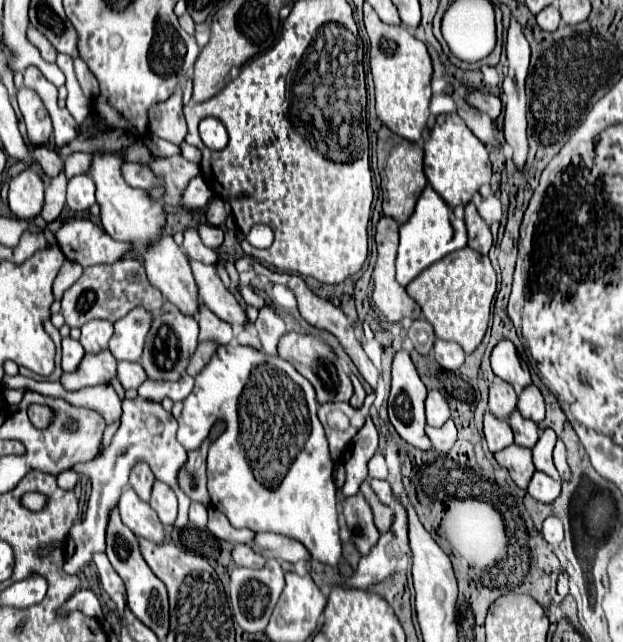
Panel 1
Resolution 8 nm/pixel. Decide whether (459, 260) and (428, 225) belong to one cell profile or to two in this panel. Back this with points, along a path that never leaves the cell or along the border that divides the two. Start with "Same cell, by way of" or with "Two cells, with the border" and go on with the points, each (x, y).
Two cells, with the border (406, 288), (406, 285), (414, 277), (422, 273), (424, 269), (437, 263), (446, 255), (467, 246)

